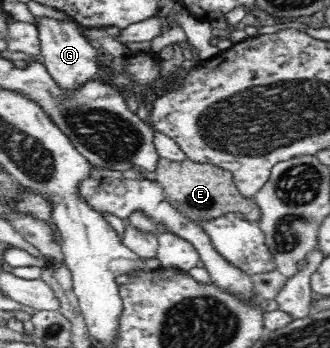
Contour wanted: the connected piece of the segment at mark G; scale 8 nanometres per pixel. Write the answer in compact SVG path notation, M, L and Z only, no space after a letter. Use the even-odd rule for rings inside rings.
M38 17L41 59L48 73L55 79L61 91L79 91L95 78L97 72L97 52L95 45L75 27L73 20L59 20L53 17Z

